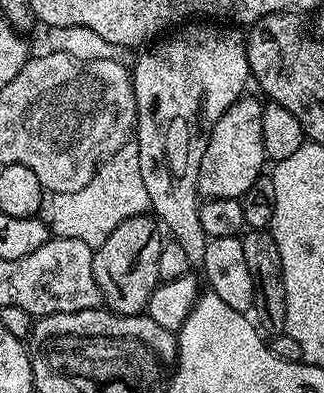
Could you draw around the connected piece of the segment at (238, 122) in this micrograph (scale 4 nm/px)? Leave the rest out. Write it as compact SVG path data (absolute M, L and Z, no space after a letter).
M241 96L234 105L227 107L227 111L223 111L219 123L215 123L211 131L211 139L207 139L207 151L203 151L197 180L197 192L202 198L210 201L232 197L240 199L247 187L262 176L264 169L261 168L267 165L261 118L263 105L249 96Z

